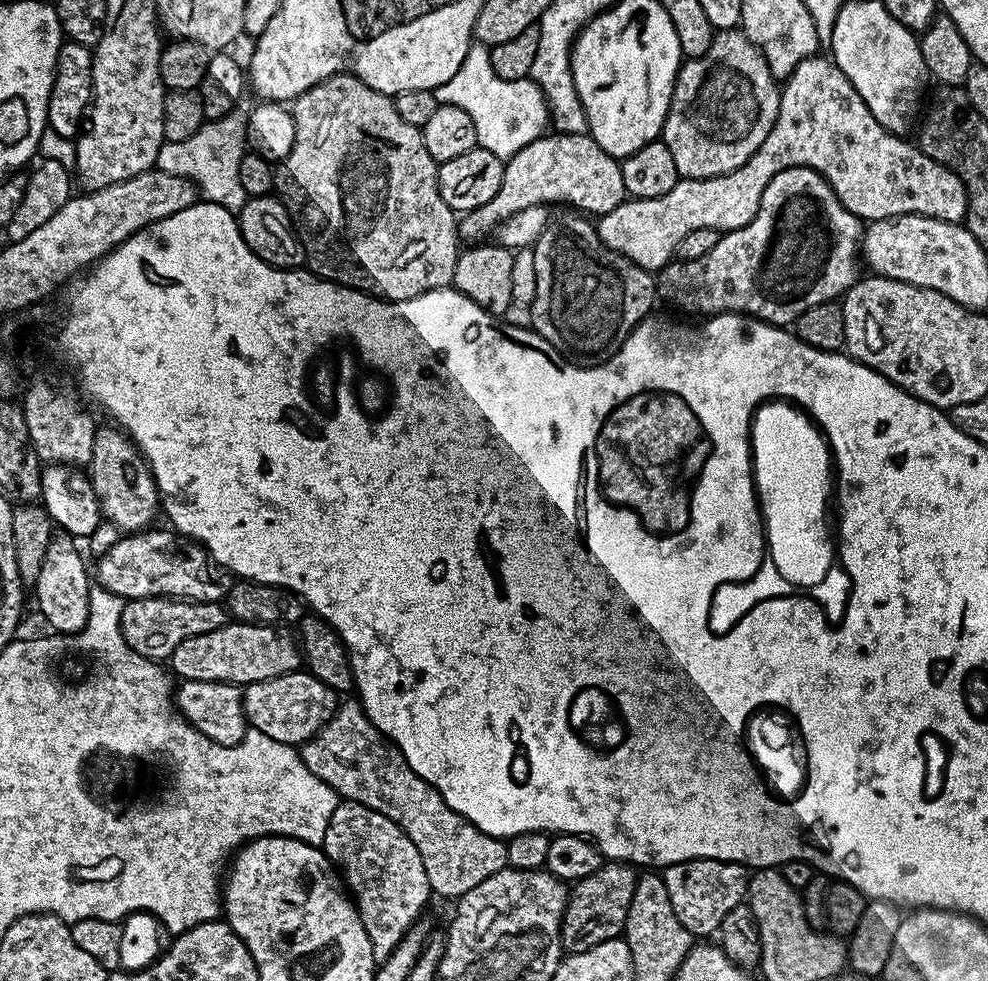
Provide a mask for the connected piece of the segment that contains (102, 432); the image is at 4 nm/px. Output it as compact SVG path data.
M97 427L94 434L94 454L86 466L86 475L92 482L92 489L100 503L100 515L105 521L108 520L116 528L124 528L125 533L131 534L149 527L148 524L158 516L158 493L156 490L156 480L152 476L152 468L141 454L139 448L133 442L131 436L119 427L112 428Z

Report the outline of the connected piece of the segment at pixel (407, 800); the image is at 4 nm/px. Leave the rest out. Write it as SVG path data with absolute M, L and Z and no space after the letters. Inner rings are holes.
M348 699L352 700L345 704L343 701L327 726L299 749L305 766L334 789L337 797L364 804L371 812L381 812L394 821L406 838L418 846L422 866L426 866L428 887L435 895L437 892L440 896L462 897L474 890L478 882L501 872L508 863L507 843L480 832L450 810L435 788L410 770L395 744L373 726L359 699Z

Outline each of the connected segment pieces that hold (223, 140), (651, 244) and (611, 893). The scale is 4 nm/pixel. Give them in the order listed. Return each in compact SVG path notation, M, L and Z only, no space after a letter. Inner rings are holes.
M234 107L230 114L205 122L197 132L190 134L190 138L186 138L186 142L165 142L158 150L156 168L191 181L207 203L222 206L233 214L240 213L249 199L238 178L238 166L246 154L248 143L248 113L247 107Z
M817 54L808 56L783 81L780 93L780 113L766 134L766 142L738 170L728 176L715 176L709 180L685 180L683 178L662 198L638 200L625 199L623 204L614 206L604 216L595 221L596 233L605 246L630 258L647 272L659 273L676 255L676 247L682 238L694 230L716 228L721 233L732 232L735 228L746 226L758 214L762 190L778 174L787 168L812 168L827 180L834 194L846 210L860 217L861 221L885 220L895 216L933 216L951 224L963 221L968 215L968 195L964 183L958 174L946 166L934 162L915 143L907 144L903 135L887 132L886 129L870 114L866 102L854 90L854 86L842 74L835 62Z
M604 862L585 880L575 881L560 927L563 951L568 954L585 952L598 946L598 942L617 939L626 926L637 879L638 872L633 865L627 862Z

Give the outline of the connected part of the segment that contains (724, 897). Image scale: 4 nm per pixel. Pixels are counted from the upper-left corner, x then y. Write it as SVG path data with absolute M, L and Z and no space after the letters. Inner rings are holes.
M687 860L669 864L663 869L666 894L670 894L670 906L678 914L678 922L686 926L693 938L708 938L719 933L722 918L734 910L734 906L745 903L748 894L750 872L745 865L729 860Z

